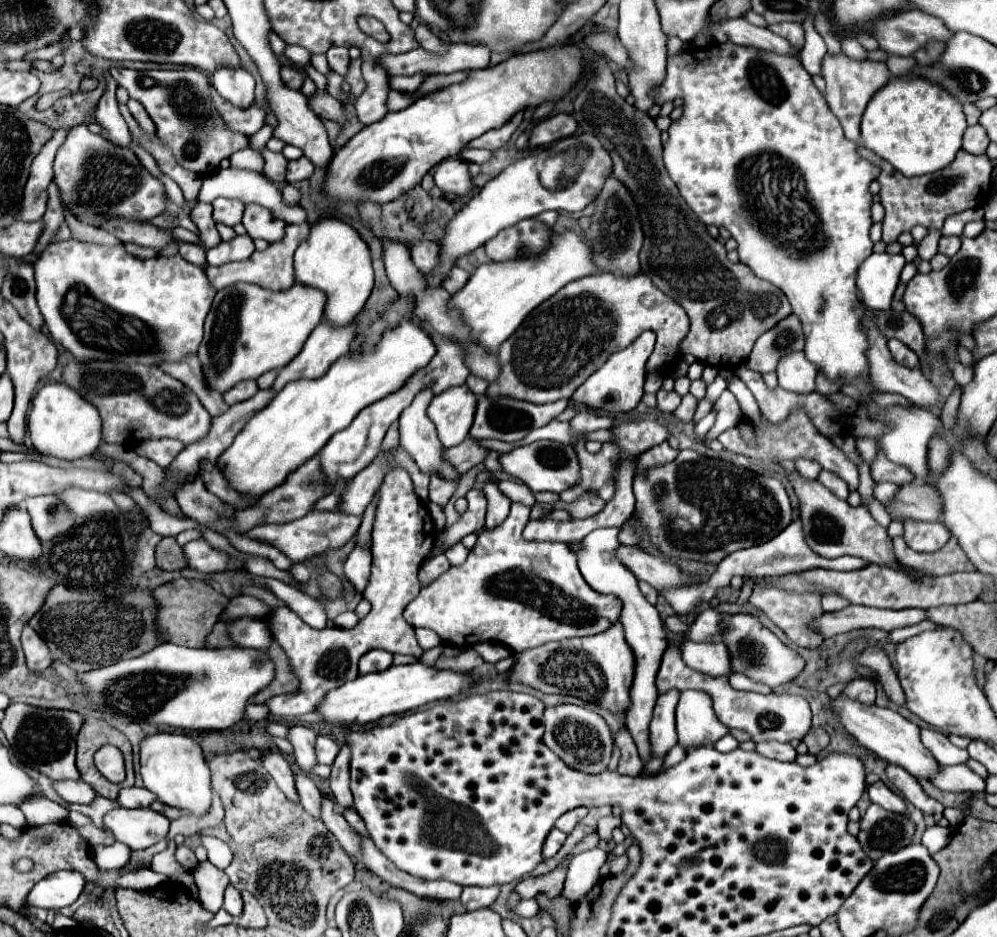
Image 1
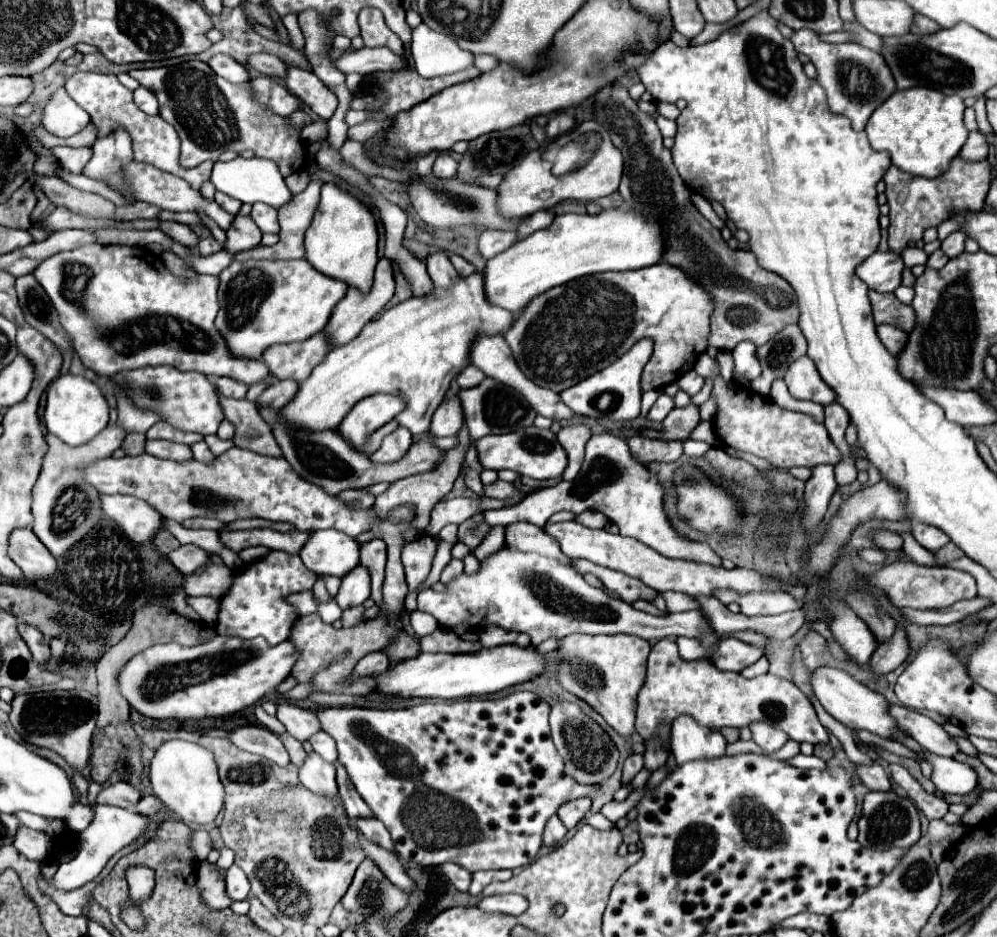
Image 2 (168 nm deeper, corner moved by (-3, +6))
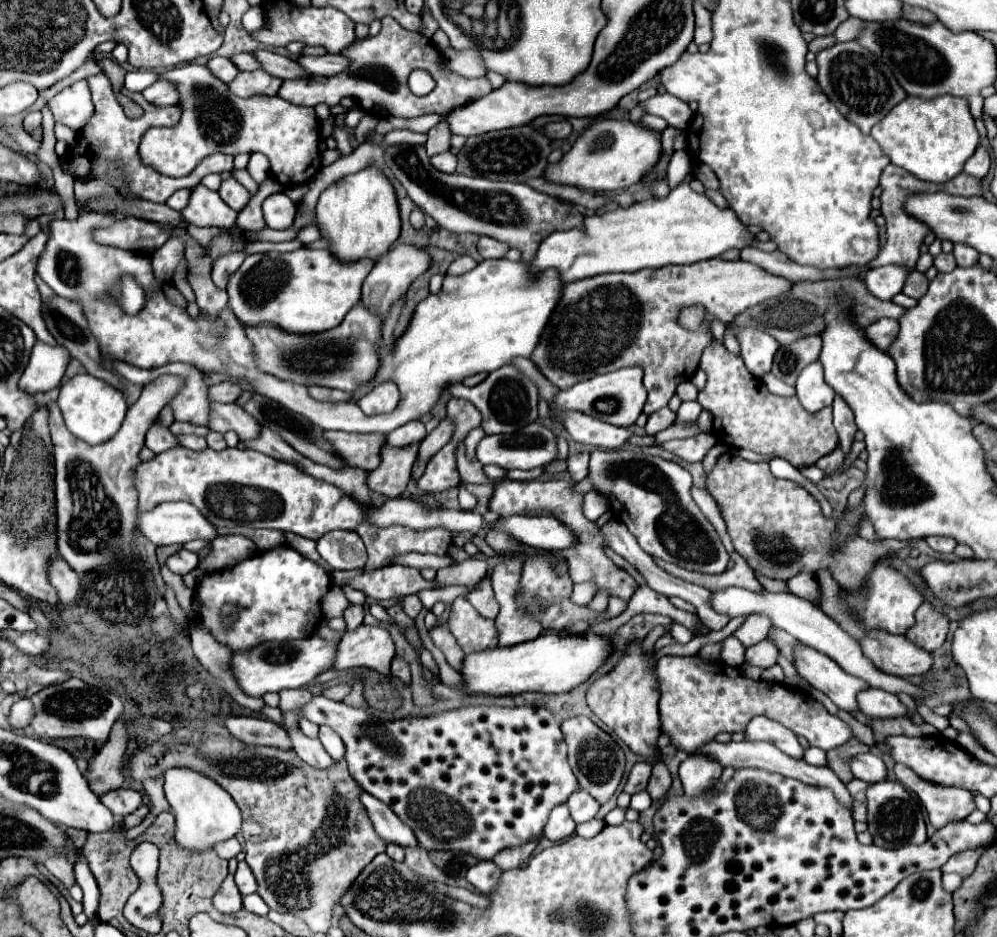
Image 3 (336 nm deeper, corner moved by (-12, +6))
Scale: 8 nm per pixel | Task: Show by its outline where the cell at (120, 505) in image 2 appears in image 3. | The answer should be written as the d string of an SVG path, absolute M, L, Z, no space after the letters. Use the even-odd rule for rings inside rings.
M160 503L150 511L138 511L136 515L136 531L150 539L154 545L174 545L174 543L188 543L194 539L212 541L216 531L212 523L190 503Z

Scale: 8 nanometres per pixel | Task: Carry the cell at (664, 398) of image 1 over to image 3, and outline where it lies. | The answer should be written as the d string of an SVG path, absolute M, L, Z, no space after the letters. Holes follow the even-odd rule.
M664 407L664 409L660 409L660 411L656 411L656 413L652 413L652 415L648 417L646 433L648 433L648 435L656 435L658 431L666 429L666 427L672 425L674 421L676 421L676 413L674 413L670 407Z

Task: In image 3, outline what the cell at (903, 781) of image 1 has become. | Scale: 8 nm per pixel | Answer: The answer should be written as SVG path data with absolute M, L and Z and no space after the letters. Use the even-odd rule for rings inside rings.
M896 765L894 773L898 781L914 791L928 811L930 823L940 829L950 821L962 821L974 811L974 795L960 787L942 787L920 779L910 767Z

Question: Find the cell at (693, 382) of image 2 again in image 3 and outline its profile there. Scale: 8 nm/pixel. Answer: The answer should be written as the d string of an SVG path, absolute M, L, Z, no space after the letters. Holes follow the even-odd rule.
M684 381L684 383L678 385L676 393L680 395L682 401L694 401L698 397L698 387L692 381Z

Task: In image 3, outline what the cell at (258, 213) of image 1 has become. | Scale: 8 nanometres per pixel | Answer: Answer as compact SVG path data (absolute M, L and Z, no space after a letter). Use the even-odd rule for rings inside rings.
M274 193L262 205L264 219L270 229L290 229L296 217L294 201L288 199L284 193Z

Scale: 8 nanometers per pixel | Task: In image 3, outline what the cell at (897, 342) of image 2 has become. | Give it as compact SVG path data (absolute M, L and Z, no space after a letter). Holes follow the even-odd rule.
M880 319L880 321L872 323L870 327L866 327L864 331L874 345L878 345L882 351L888 351L888 345L896 339L898 321L896 319Z

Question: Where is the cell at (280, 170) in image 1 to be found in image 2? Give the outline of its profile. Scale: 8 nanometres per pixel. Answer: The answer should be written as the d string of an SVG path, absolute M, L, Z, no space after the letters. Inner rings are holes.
M199 59L177 65L177 75L175 67L129 71L129 75L153 93L165 93L165 103L159 103L159 115L175 127L181 139L181 167L191 169L203 161L217 161L223 151L241 153L245 149L251 149L255 157L275 161L283 177L305 167L307 149L299 137L301 131L291 127L287 117L279 117L267 105L261 105L255 93L251 93L251 81L233 85L217 77L213 69Z

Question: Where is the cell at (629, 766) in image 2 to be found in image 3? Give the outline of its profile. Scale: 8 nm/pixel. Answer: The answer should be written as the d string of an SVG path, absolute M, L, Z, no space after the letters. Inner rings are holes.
M648 761L636 763L636 765L632 767L632 771L630 771L630 775L628 775L628 783L626 783L624 791L630 793L630 795L634 795L634 793L646 789L648 779L650 779L650 769L652 769L652 765L650 765Z

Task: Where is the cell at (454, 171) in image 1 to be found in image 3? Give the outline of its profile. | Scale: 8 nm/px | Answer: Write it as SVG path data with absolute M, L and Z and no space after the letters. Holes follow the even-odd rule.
M450 151L434 155L430 161L432 161L432 165L436 165L436 169L440 169L442 173L454 173L454 171L456 171L456 157L454 157Z

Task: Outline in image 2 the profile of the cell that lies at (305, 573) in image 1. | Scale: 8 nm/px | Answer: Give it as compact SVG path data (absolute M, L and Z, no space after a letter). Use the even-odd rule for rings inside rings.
M323 529L311 533L299 555L313 573L343 577L359 565L359 543L337 529Z

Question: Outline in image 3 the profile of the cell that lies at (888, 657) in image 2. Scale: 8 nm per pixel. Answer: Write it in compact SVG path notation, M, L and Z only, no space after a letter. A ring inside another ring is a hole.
M922 603L916 611L916 623L912 629L908 629L908 639L914 641L914 645L920 645L928 653L938 649L948 633L948 619L934 611L930 603Z

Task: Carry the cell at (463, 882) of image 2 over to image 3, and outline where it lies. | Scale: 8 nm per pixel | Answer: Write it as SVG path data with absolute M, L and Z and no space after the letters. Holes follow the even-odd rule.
M480 861L466 871L466 881L472 883L480 893L488 895L498 885L500 873L502 871L492 861Z

